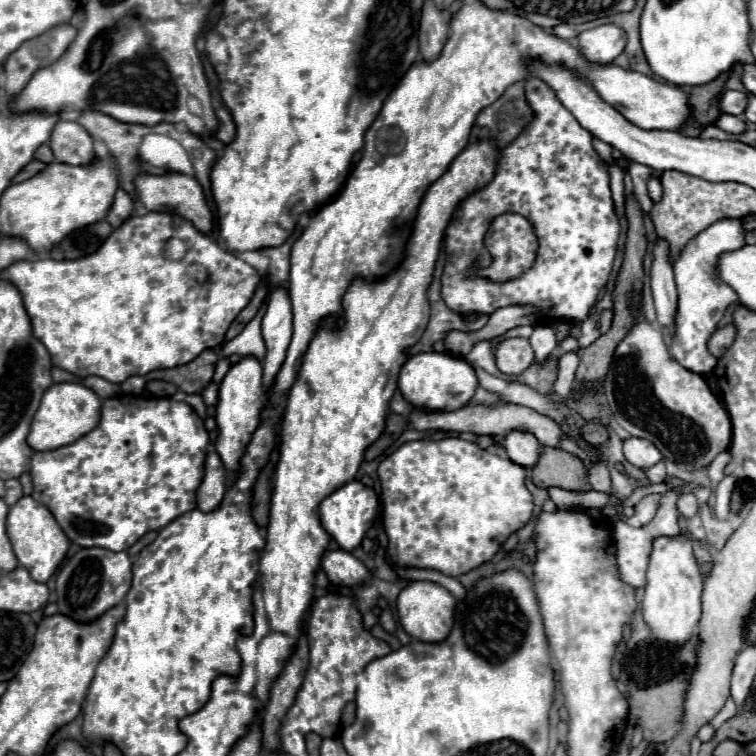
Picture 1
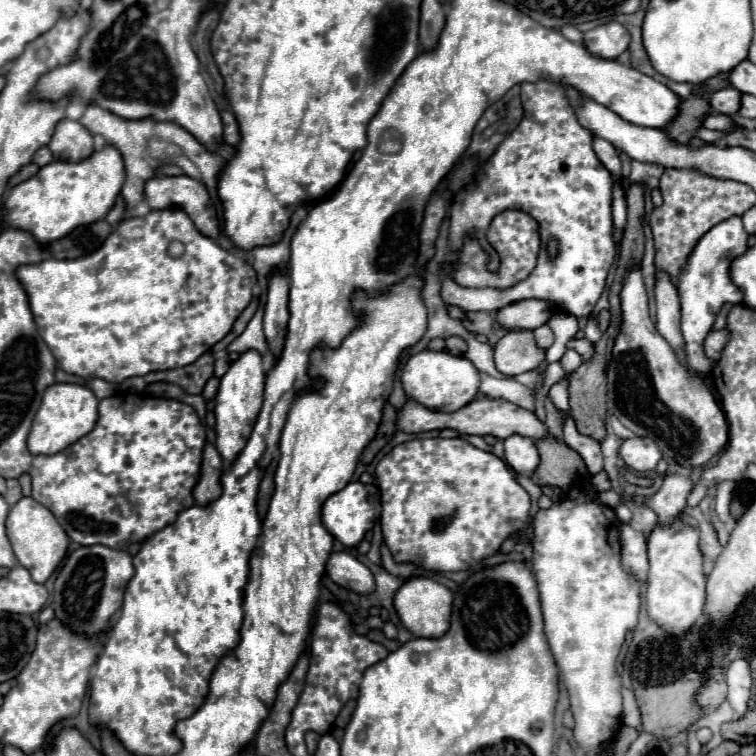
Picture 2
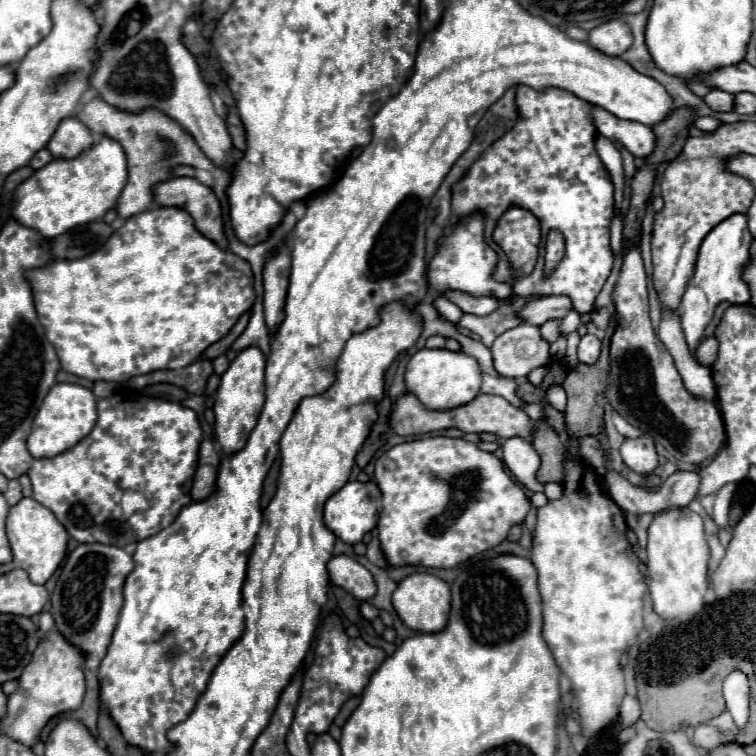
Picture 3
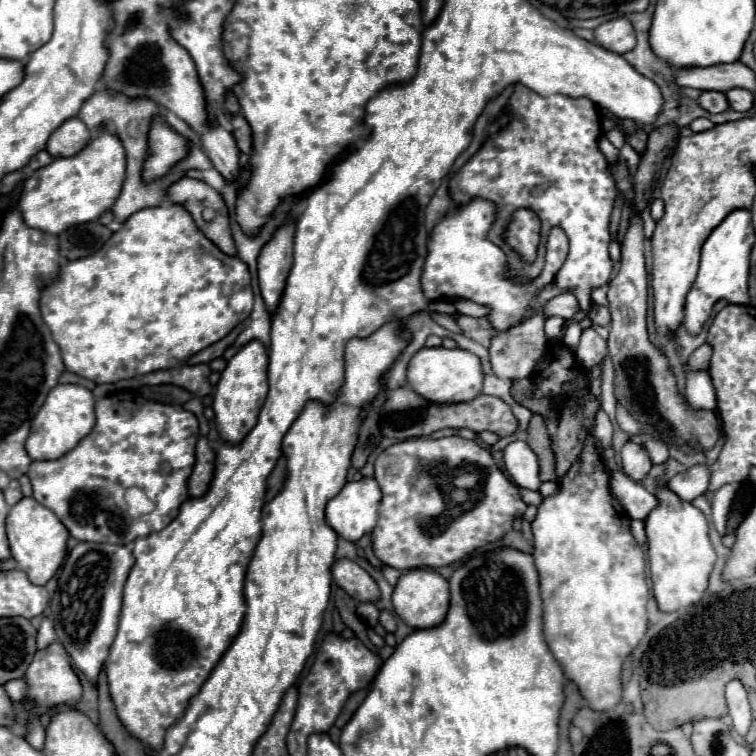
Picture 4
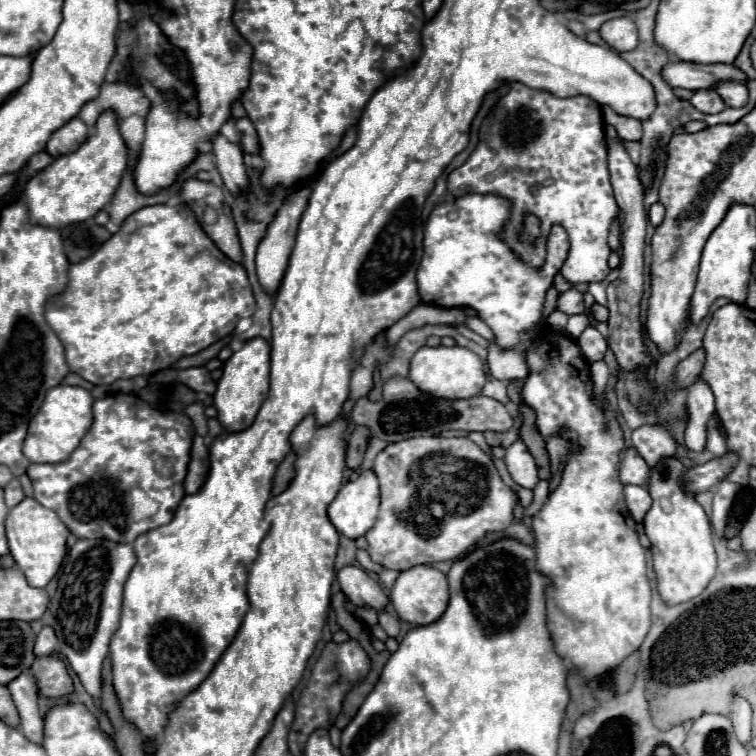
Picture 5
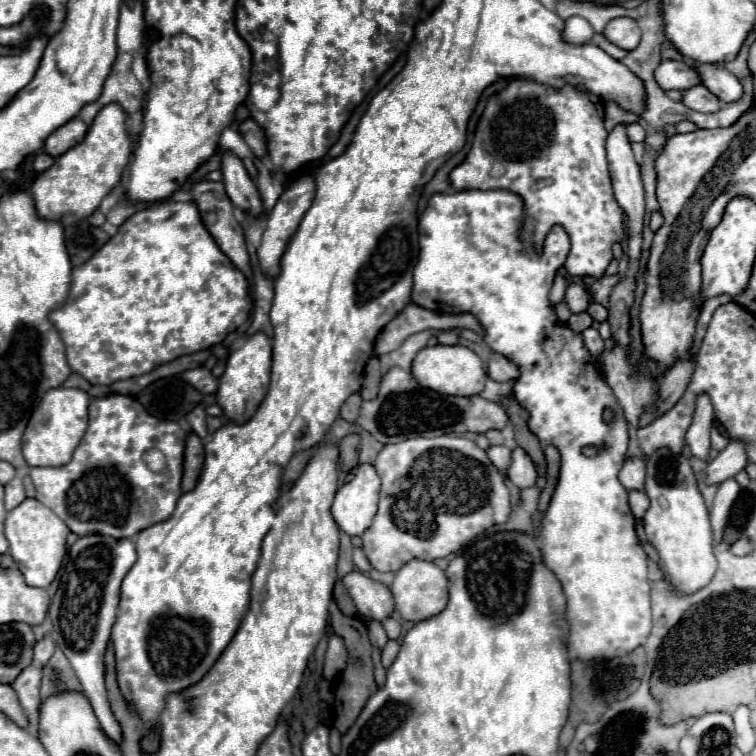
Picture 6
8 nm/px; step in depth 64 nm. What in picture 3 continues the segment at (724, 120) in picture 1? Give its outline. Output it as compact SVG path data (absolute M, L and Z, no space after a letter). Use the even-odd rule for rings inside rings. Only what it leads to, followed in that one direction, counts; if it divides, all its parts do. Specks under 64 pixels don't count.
M702 116L702 118L694 120L694 128L704 130L704 132L714 132L718 126L720 126L720 122L714 120L714 118L710 118L710 116Z

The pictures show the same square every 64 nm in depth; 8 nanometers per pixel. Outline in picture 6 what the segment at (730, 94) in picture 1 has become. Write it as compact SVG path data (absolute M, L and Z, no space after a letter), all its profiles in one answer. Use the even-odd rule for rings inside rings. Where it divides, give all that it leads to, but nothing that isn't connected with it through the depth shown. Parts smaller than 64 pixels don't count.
M698 84L682 92L682 104L690 106L690 110L696 112L716 112L722 102L706 86Z

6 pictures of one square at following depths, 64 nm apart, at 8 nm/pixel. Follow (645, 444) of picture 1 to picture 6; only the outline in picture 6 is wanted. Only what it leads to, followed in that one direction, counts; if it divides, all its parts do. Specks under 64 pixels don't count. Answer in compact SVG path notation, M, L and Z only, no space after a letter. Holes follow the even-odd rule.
M628 458L620 470L620 484L630 492L630 490L644 490L644 478L646 478L646 468L644 460L640 458Z

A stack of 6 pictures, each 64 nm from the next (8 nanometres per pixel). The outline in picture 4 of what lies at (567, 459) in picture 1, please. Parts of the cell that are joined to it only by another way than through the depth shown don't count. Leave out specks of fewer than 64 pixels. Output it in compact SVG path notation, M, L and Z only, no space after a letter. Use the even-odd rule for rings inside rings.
M532 414L532 420L528 424L526 434L528 434L526 442L534 450L534 454L538 456L538 462L540 462L540 480L542 482L544 480L556 480L554 454L552 454L552 448L550 448L550 436L548 436L544 418L540 414Z

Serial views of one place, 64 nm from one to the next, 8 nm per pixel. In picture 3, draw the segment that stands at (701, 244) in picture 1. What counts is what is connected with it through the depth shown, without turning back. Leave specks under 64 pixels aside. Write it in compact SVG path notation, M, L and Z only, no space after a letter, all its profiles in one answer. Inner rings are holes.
M732 214L730 218L722 220L710 234L704 238L698 260L696 260L696 272L692 280L688 282L688 288L684 292L682 304L680 304L680 318L682 318L682 330L686 336L686 342L694 354L694 350L700 344L700 338L704 334L706 324L714 316L714 308L720 302L736 302L736 304L748 304L750 300L746 298L746 282L738 278L738 270L742 270L742 262L750 258L748 250L752 244L752 234L746 226L746 216L744 214Z

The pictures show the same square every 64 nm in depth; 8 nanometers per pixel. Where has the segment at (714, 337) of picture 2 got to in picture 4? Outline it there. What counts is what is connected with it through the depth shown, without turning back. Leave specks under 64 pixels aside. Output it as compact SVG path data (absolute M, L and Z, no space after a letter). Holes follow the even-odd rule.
M702 344L698 350L694 350L686 362L686 368L690 372L700 372L700 370L706 370L708 368L708 362L710 362L710 354L712 354L712 348L708 344Z

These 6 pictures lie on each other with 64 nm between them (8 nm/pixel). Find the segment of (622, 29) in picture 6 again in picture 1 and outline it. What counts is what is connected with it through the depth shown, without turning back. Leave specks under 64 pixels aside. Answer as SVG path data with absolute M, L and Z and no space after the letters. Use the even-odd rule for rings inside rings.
M616 24L596 26L578 36L582 54L596 64L610 64L626 48L626 32Z

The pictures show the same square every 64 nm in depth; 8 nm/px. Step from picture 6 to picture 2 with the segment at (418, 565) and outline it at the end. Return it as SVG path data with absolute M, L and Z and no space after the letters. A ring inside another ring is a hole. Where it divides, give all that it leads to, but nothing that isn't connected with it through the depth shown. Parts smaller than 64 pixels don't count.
M412 576L408 578L394 596L394 608L400 616L400 622L414 634L422 638L438 638L450 628L450 610L452 610L452 590L432 578Z

